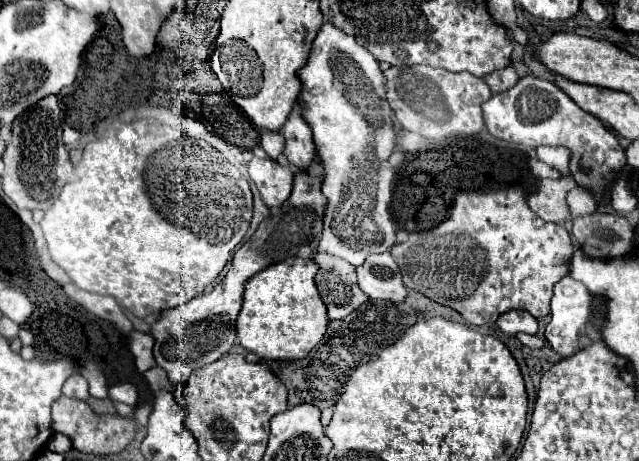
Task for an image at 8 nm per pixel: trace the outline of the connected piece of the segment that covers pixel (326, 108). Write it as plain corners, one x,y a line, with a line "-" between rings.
325,22
321,26
321,30
317,32
315,40
313,40
313,48
311,54
305,62
305,66
301,70
297,70
297,78
301,80
301,92
297,98
297,104
301,108
301,116
303,120
309,124
311,132
313,132
313,142
315,142
315,154
319,156
319,164
323,166
323,182
321,182
321,192
327,198
327,206
325,206
325,214
323,214
323,236
319,242
319,250
321,252
329,252
333,256
339,256
343,260
347,260
353,266
361,266
365,262
365,258
373,252
385,252
389,248
393,248
397,244
397,236
395,236
395,224
393,224
393,216
391,216
391,196
393,196
393,188
395,188
395,168
389,164
389,156
395,150
395,120
393,118
393,108
387,104
385,98
385,76
383,70
379,68
379,60
369,54
369,50
361,44
357,44
357,40
349,34
345,34
343,30
339,30
337,26
333,26
331,22

